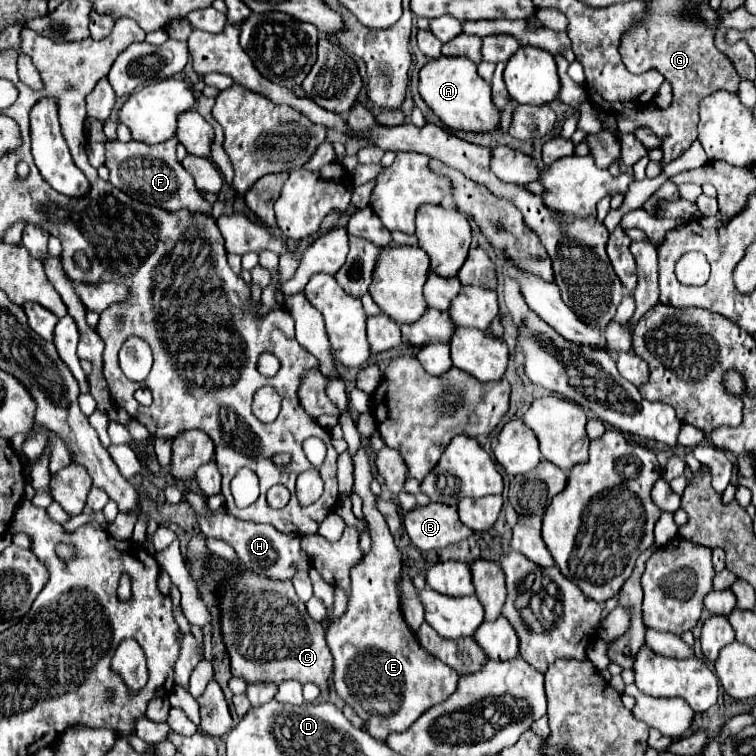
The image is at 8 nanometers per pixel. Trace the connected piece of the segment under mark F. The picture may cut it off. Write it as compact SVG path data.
M169 139L165 143L157 145L145 145L141 141L105 141L107 149L107 169L111 171L111 185L121 189L123 193L129 193L129 197L149 203L161 209L177 211L177 209L189 209L189 211L201 211L201 213L211 213L211 203L207 203L203 197L199 197L195 189L193 177L183 169L183 165L175 157L175 145L177 139Z

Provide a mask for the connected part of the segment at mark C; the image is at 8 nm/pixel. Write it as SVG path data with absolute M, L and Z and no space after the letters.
M239 569L233 575L225 575L215 597L219 603L223 643L235 677L245 677L249 683L273 681L275 685L285 679L297 679L299 683L311 681L321 691L329 689L333 657L325 645L325 629L307 615L291 581L273 581Z

